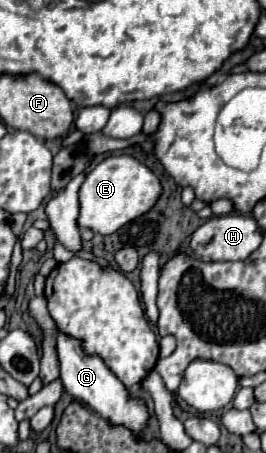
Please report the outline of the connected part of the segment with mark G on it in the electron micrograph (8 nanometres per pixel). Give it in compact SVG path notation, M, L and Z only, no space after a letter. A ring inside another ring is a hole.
M57 335L57 353L61 363L61 381L65 391L87 403L101 419L105 419L113 427L125 427L133 435L141 435L149 425L149 411L143 399L135 399L129 395L127 387L109 371L109 367L99 357L89 357L83 353L81 343L69 335Z

